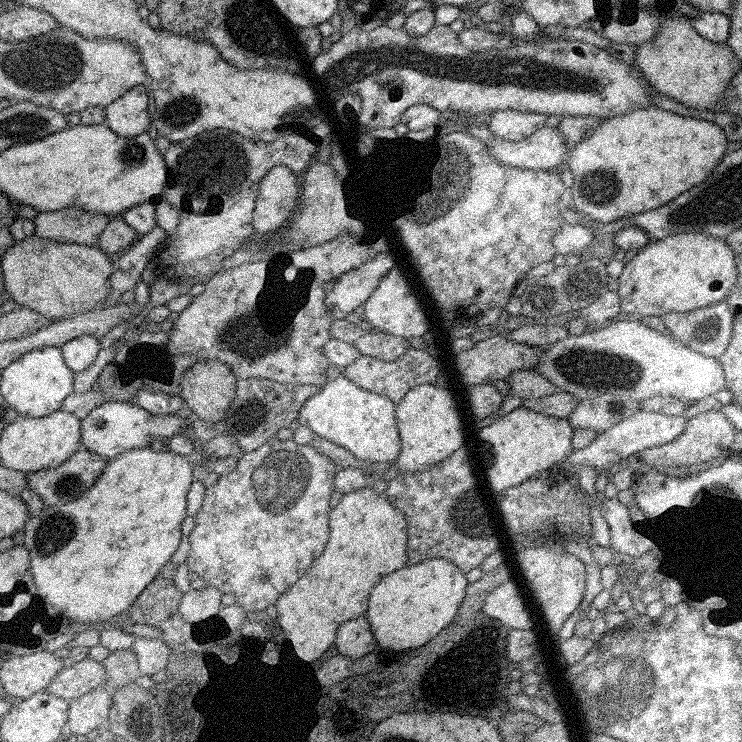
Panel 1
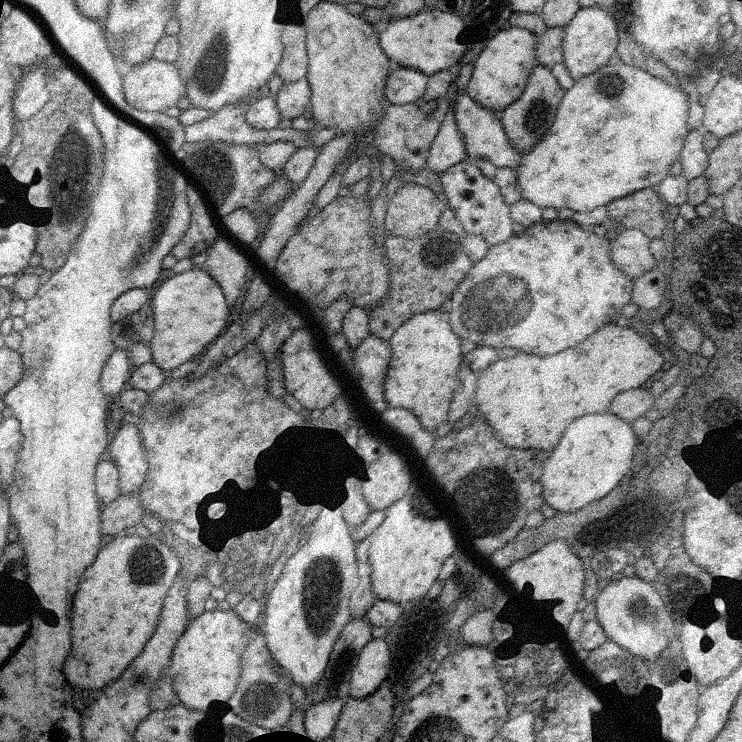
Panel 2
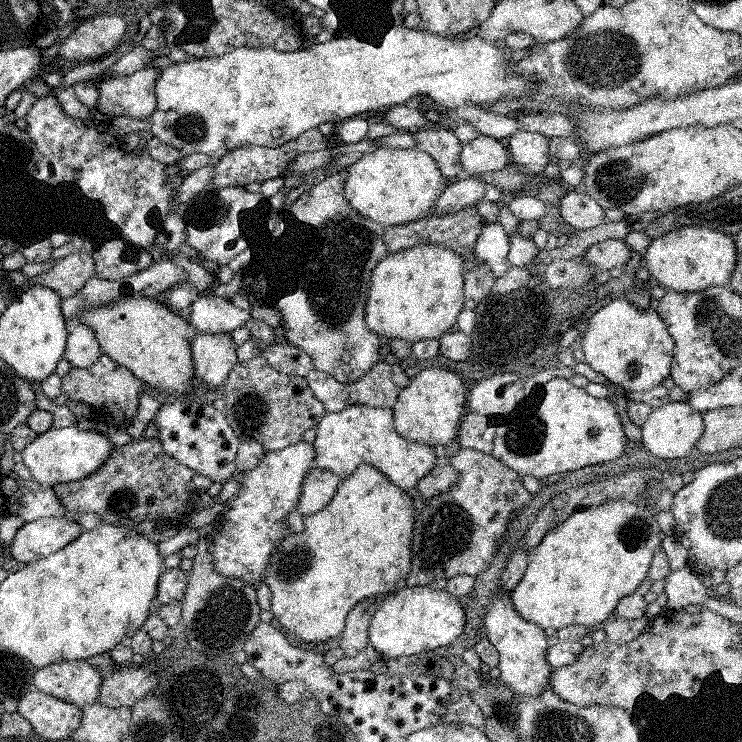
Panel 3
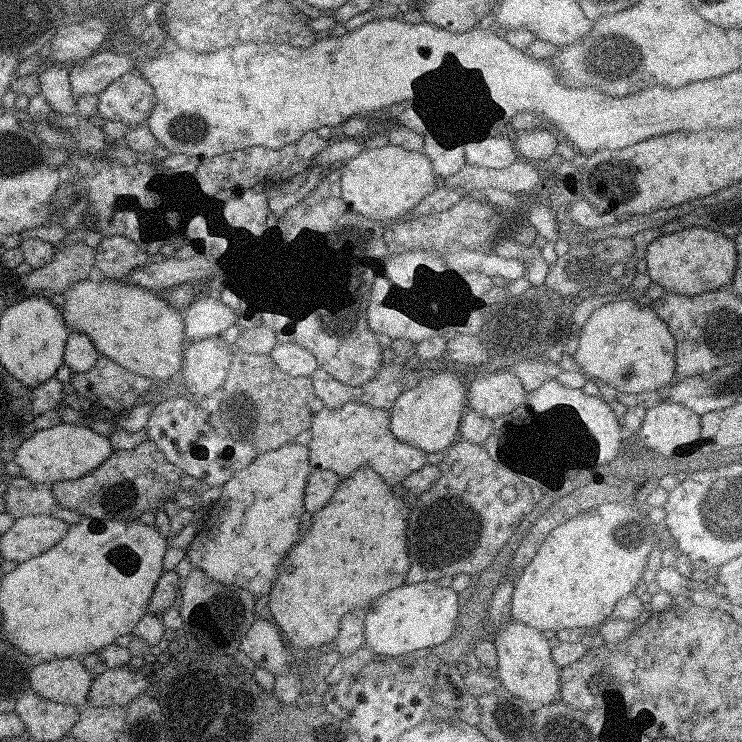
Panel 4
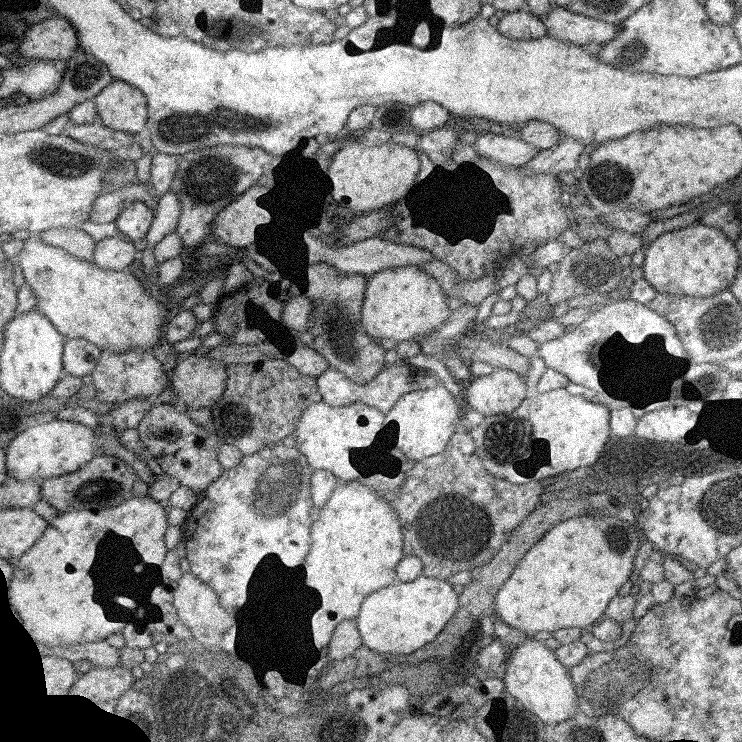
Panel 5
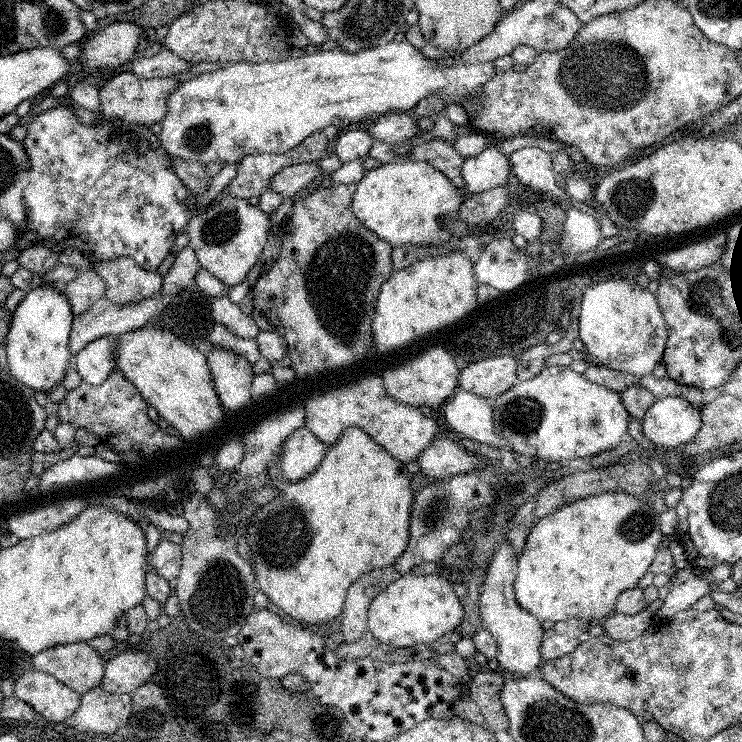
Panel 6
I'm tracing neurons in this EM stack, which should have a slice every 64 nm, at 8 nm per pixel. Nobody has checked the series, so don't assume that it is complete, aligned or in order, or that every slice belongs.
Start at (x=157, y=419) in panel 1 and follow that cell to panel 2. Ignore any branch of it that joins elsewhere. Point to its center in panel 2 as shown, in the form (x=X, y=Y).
(x=484, y=139)

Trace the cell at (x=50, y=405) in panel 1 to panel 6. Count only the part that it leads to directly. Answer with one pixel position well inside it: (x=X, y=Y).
(x=37, y=346)

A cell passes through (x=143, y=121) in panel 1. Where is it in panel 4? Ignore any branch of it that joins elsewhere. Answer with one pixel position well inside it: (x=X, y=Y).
(x=131, y=100)

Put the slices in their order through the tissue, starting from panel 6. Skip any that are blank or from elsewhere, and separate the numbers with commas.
6, 3, 4, 5, 2, 1

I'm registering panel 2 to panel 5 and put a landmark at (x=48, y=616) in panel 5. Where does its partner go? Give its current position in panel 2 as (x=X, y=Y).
(x=667, y=106)

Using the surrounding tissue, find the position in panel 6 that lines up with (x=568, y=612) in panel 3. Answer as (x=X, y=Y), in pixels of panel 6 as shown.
(x=565, y=605)

